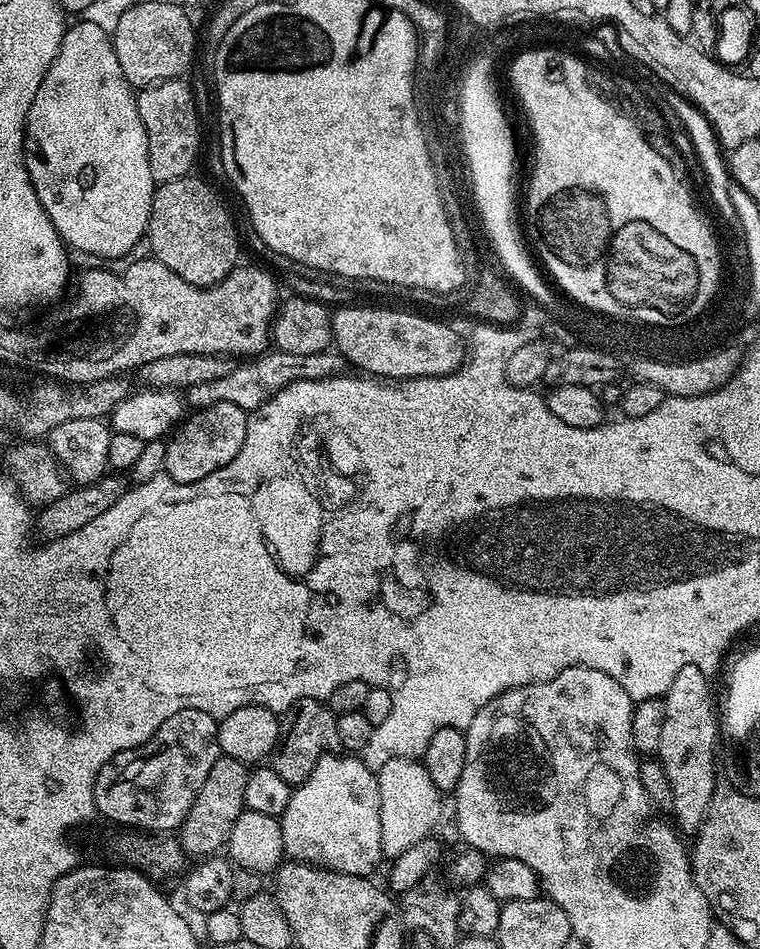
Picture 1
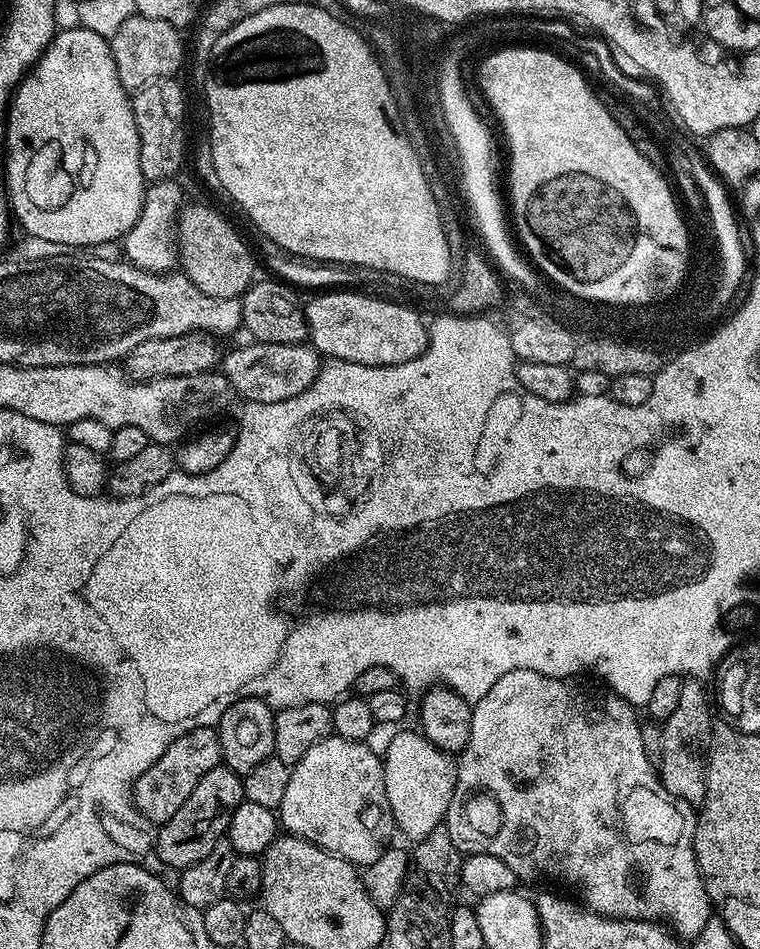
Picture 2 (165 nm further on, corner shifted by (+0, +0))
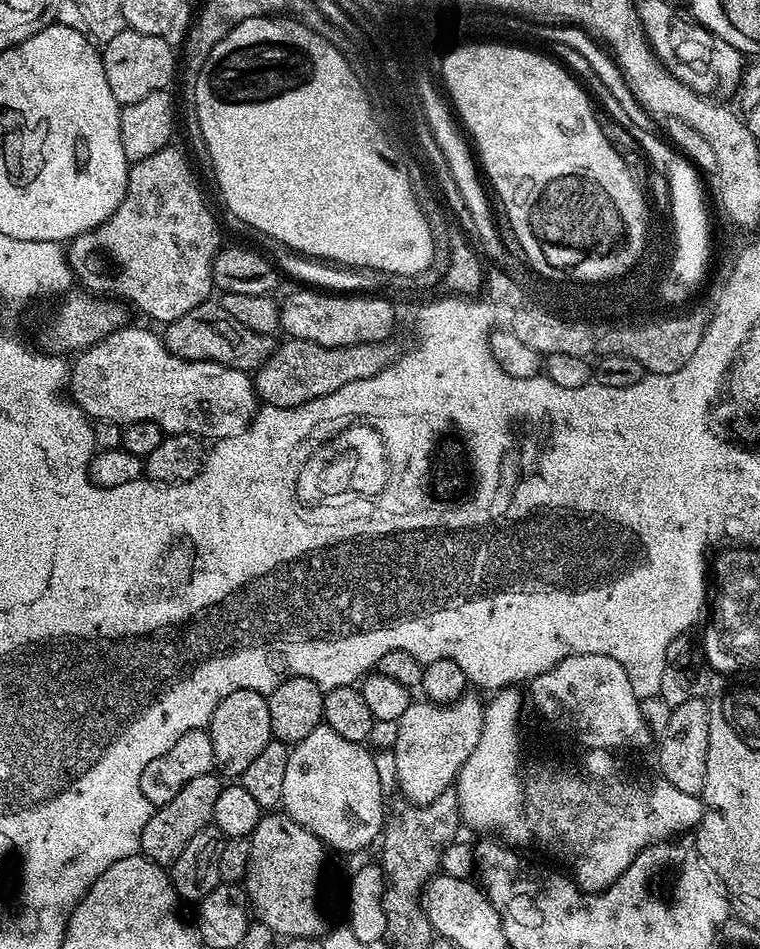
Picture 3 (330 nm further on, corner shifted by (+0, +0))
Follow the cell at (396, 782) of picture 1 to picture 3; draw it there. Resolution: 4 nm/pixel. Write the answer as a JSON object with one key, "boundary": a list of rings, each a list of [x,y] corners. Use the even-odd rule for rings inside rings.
{"boundary":[[[465,694],[459,696],[452,704],[434,704],[431,702],[414,702],[402,714],[402,718],[395,721],[396,746],[391,749],[394,762],[397,763],[398,792],[405,801],[412,804],[428,804],[433,802],[443,791],[448,790],[460,775],[460,768],[474,754],[474,746],[478,746],[478,738],[482,734],[484,725],[484,704],[476,696]]]}

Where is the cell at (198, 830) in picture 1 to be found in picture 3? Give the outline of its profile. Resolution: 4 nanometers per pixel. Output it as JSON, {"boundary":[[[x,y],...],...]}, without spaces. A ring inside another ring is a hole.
{"boundary":[[[215,771],[207,772],[186,782],[186,786],[182,786],[182,790],[178,790],[178,795],[170,798],[170,802],[159,805],[144,821],[144,829],[138,841],[142,855],[161,866],[172,865],[178,854],[182,854],[186,842],[190,842],[190,838],[194,838],[198,830],[212,824],[214,806],[218,802],[221,787],[221,777]]]}

